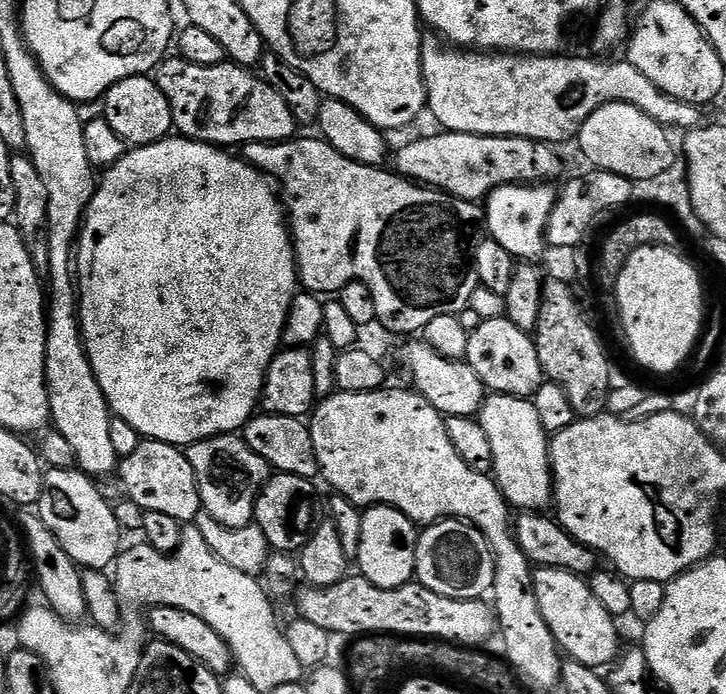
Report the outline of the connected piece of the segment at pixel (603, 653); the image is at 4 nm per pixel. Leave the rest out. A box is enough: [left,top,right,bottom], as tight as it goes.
[532,568,621,670]

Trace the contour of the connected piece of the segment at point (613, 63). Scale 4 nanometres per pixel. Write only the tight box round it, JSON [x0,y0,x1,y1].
[420,34,701,146]

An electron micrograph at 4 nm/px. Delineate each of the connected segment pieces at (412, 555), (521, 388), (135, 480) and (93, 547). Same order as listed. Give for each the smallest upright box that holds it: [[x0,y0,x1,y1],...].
[[356,506,417,588],[466,318,546,397],[119,439,202,522],[40,468,121,569]]

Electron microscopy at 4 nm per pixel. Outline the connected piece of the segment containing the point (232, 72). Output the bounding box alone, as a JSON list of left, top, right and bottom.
[154,58,298,146]

